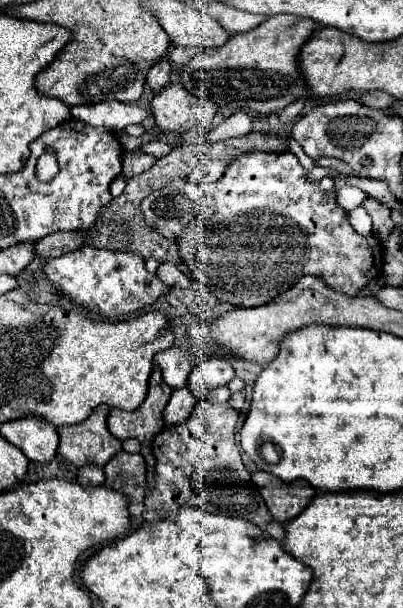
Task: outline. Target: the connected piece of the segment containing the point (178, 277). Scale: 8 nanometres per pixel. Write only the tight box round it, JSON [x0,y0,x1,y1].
[157,262,191,288]

